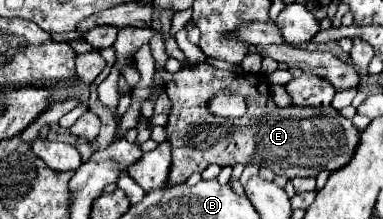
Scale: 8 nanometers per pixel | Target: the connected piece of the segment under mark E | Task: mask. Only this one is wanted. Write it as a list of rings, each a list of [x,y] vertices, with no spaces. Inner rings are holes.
[[[199,63],[199,65],[193,65],[193,67],[185,67],[185,69],[181,69],[167,85],[165,85],[165,93],[169,95],[169,99],[171,99],[171,113],[169,113],[169,121],[167,121],[167,125],[165,125],[165,131],[167,131],[167,139],[169,139],[169,143],[171,143],[171,147],[173,147],[173,161],[171,161],[171,169],[169,169],[169,177],[167,177],[167,185],[181,185],[181,183],[185,183],[187,181],[187,177],[191,175],[191,173],[201,173],[207,165],[211,165],[211,163],[217,163],[217,165],[221,165],[221,167],[227,167],[227,165],[237,165],[237,163],[241,163],[241,165],[257,165],[259,169],[261,167],[267,167],[267,169],[271,169],[275,175],[283,175],[283,177],[287,177],[287,179],[293,179],[293,177],[315,177],[319,171],[323,171],[323,169],[329,169],[329,171],[335,171],[335,167],[343,167],[347,161],[349,161],[349,155],[353,155],[353,147],[357,145],[357,135],[359,135],[359,131],[357,131],[357,127],[349,121],[349,119],[343,119],[341,117],[341,113],[337,111],[337,109],[333,109],[331,105],[329,107],[319,107],[319,109],[315,109],[315,107],[277,107],[275,103],[273,103],[273,99],[271,99],[271,91],[269,91],[269,85],[267,85],[267,79],[265,79],[265,75],[261,75],[261,73],[231,73],[231,71],[223,71],[223,69],[217,69],[217,67],[213,67],[213,65],[209,65],[209,63]],[[223,89],[229,89],[229,91],[233,91],[233,93],[239,93],[241,97],[245,97],[245,103],[247,103],[247,115],[245,115],[245,119],[249,119],[249,121],[253,121],[253,125],[247,125],[245,123],[245,127],[239,127],[239,125],[235,125],[233,121],[237,121],[237,119],[231,119],[231,117],[219,117],[219,115],[213,115],[211,111],[209,111],[209,101],[217,95],[217,91],[223,91]]]

